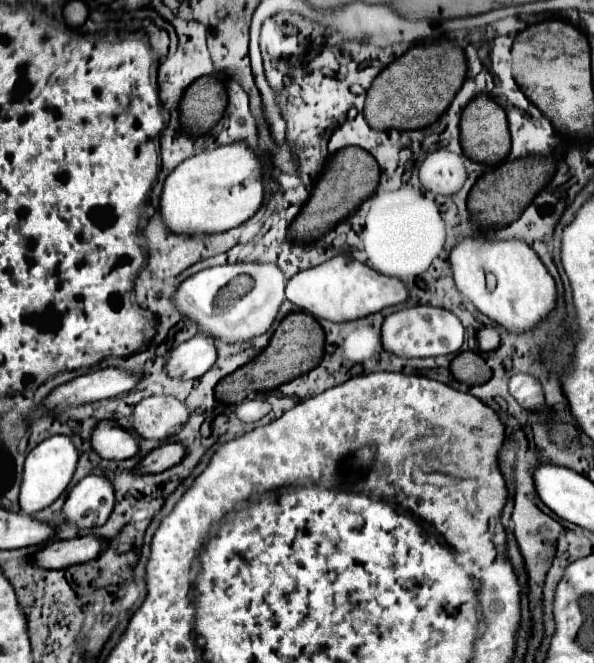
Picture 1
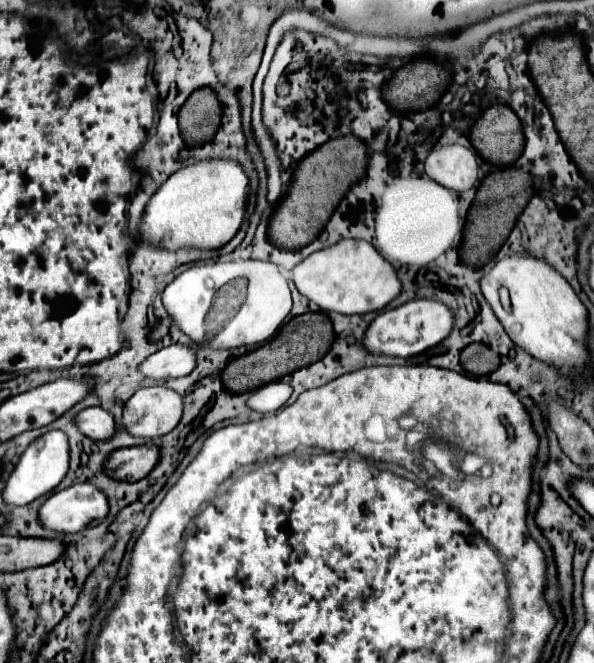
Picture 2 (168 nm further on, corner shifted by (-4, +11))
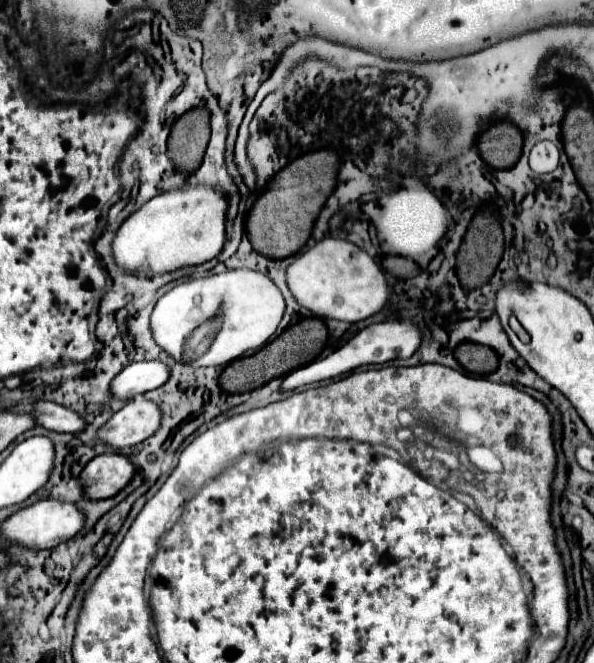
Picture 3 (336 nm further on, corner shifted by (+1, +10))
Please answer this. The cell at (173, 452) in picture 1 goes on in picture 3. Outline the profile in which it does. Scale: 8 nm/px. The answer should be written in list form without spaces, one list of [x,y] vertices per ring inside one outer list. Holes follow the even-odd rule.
[[[104,453],[94,457],[82,473],[84,493],[90,499],[108,499],[120,493],[134,477],[136,469],[126,455]]]

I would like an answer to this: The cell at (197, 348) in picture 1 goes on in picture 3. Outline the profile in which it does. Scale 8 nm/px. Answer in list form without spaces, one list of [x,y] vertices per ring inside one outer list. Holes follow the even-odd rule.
[[[138,361],[124,367],[112,381],[112,395],[130,399],[138,393],[158,389],[170,379],[170,367],[162,361]]]

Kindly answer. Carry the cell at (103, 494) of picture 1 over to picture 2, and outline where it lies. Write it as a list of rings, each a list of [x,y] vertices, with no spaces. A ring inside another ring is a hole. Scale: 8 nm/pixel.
[[[75,484],[69,486],[67,490],[55,492],[45,500],[45,504],[39,508],[39,524],[53,532],[73,534],[73,532],[81,532],[87,526],[101,524],[107,512],[109,512],[109,504],[101,490],[97,490],[93,484]]]

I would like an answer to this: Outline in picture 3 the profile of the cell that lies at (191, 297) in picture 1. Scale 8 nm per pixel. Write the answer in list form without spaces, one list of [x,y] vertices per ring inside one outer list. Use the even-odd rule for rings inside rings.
[[[228,269],[222,273],[214,273],[198,279],[180,279],[170,291],[166,291],[154,311],[152,311],[152,335],[156,343],[170,353],[176,361],[182,359],[184,339],[206,319],[222,313],[222,329],[212,341],[210,349],[192,361],[192,365],[208,367],[208,365],[228,365],[238,359],[246,351],[260,349],[278,329],[286,303],[280,289],[274,285],[270,277],[252,269]]]

